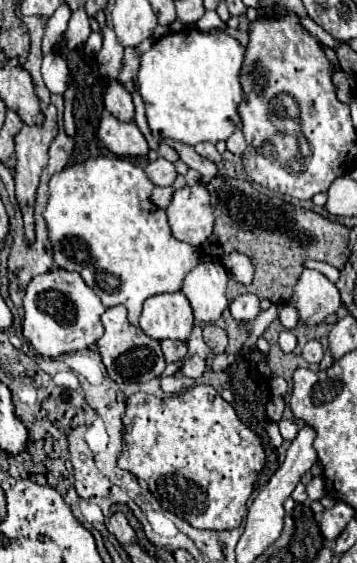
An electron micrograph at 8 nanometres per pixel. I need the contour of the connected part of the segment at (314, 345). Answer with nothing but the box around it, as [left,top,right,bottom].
[302,340,324,366]

